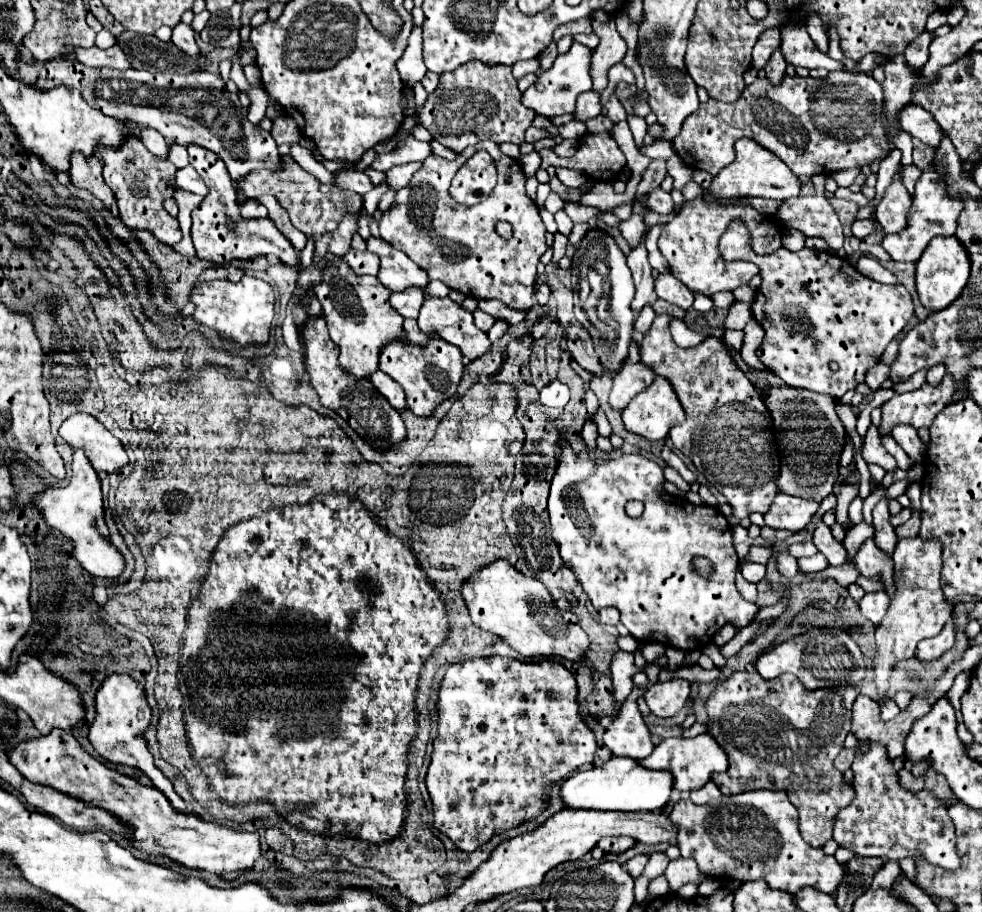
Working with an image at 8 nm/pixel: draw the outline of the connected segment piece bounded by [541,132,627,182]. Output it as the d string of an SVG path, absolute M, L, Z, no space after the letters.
M607 132L585 134L579 142L577 152L571 158L559 158L551 150L541 150L541 168L571 168L585 172L591 180L617 180L627 160L615 138Z

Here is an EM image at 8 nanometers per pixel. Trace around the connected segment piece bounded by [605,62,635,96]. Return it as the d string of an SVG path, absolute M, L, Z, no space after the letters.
M621 62L609 68L609 86L607 86L607 90L605 90L605 96L611 96L613 90L615 90L615 86L617 86L619 82L627 82L629 86L635 84L633 72L631 72L625 64L621 64Z

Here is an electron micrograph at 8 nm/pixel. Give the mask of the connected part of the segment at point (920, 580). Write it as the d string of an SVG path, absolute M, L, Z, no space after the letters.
M919 536L903 538L895 548L893 562L895 562L895 596L889 602L889 610L883 622L875 628L877 658L873 668L875 668L875 684L879 688L879 694L883 694L889 688L889 672L895 666L895 662L913 658L917 644L925 638L937 636L953 612L953 606L945 602L945 596L939 586L939 576L941 576L939 540L921 540Z

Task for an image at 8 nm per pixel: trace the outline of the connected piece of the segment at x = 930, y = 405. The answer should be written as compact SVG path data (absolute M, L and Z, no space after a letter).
M945 374L937 386L925 382L919 390L895 394L881 406L879 434L889 436L895 424L911 424L917 430L929 428L933 418L953 400L959 390L961 384L953 382L953 376Z

